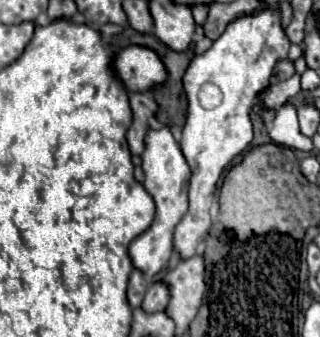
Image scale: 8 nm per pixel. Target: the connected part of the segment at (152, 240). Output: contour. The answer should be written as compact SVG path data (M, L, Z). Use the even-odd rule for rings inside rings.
M162 127L160 131L154 131L154 129L148 131L146 151L142 153L142 169L146 175L144 187L156 203L156 217L154 217L154 223L128 245L128 255L132 259L132 265L150 279L156 273L160 273L164 269L164 265L170 261L174 227L178 225L178 221L184 217L184 213L188 209L190 167L180 151L180 145L176 143L176 139L172 137L168 127Z

